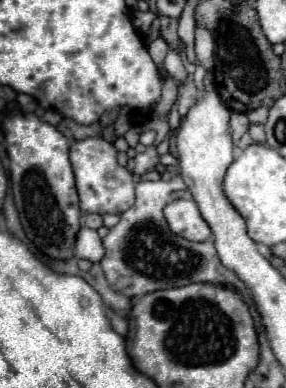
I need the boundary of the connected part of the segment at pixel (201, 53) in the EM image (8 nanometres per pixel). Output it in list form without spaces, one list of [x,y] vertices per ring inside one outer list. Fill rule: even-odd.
[[[202,26],[196,28],[196,58],[210,72],[214,64],[214,34]]]

